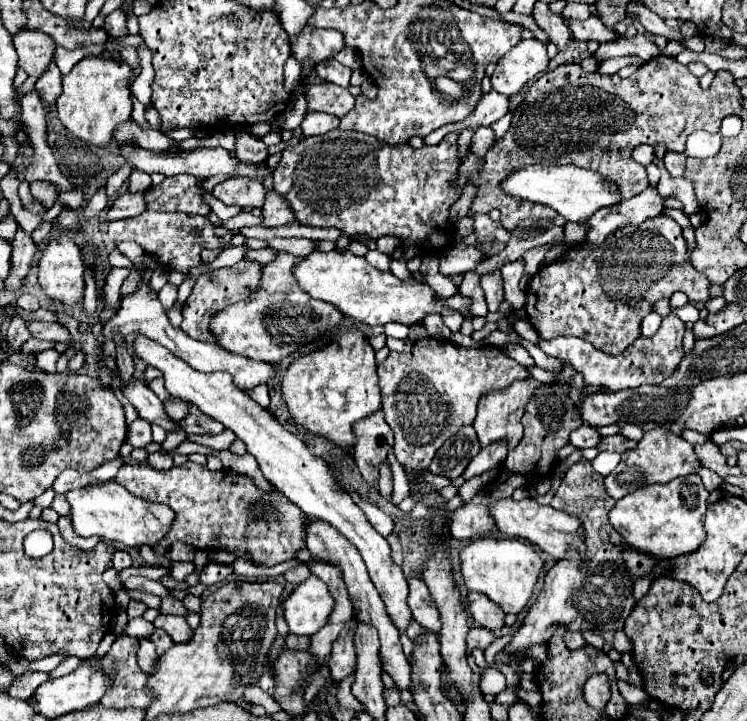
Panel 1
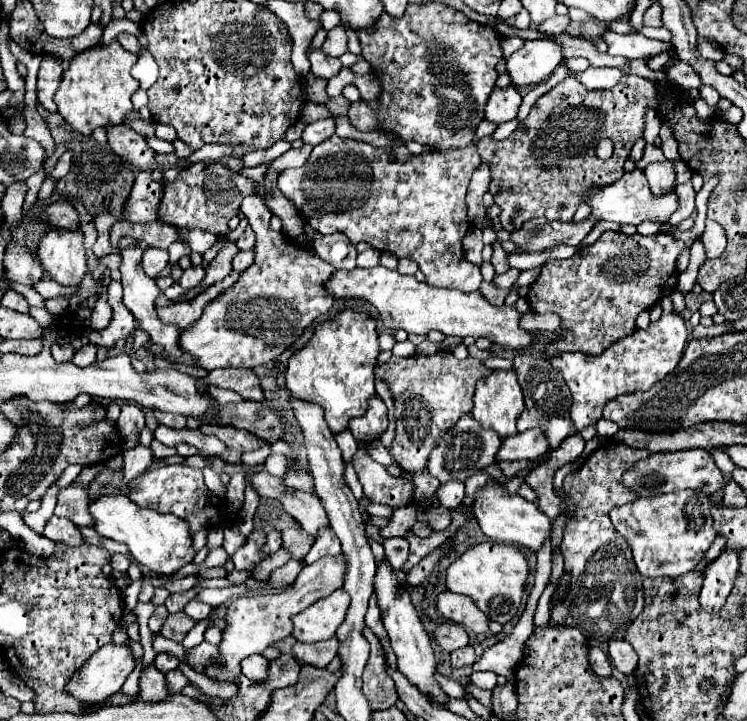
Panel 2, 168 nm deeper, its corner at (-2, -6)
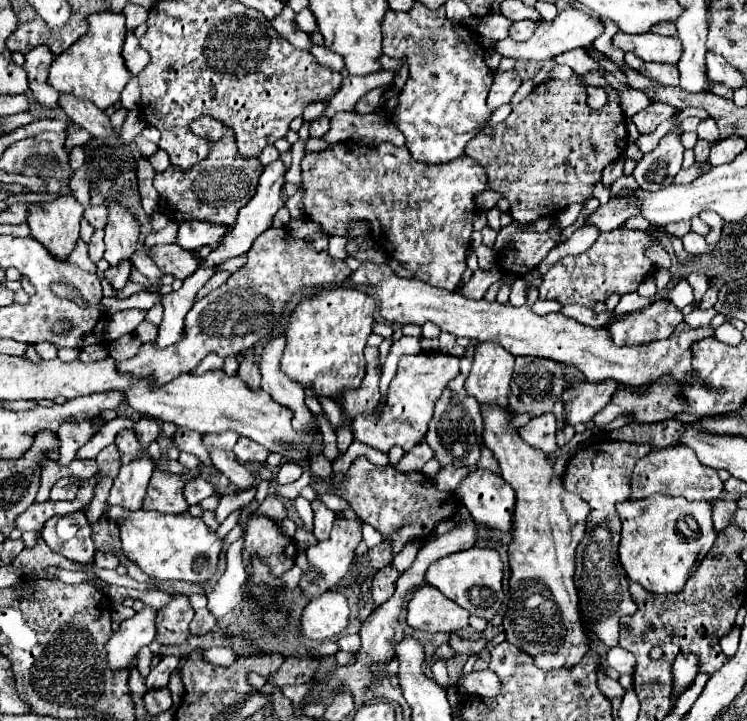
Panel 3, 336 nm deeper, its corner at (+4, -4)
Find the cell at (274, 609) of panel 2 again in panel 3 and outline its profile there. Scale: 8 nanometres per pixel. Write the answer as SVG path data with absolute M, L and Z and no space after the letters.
M348 521L348 531L340 531L340 527L334 527L328 543L318 543L318 545L308 547L306 557L308 557L310 567L314 567L314 569L304 571L302 577L300 577L300 585L298 585L298 589L302 591L306 601L312 601L312 599L324 595L326 591L338 587L340 583L344 583L348 579L350 565L352 565L352 555L354 555L360 541L362 541L360 525L356 521Z

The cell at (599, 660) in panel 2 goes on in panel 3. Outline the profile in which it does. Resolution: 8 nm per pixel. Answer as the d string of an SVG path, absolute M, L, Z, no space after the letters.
M598 667L596 675L598 675L598 681L596 681L596 683L598 683L598 689L600 689L608 699L614 699L614 697L622 697L622 695L624 695L622 685L620 685L618 681L610 679L610 677L606 675L606 671L604 671L604 667Z

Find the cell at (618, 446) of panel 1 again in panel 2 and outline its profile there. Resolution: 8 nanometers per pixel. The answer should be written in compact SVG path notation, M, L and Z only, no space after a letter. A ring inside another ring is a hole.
M608 441L600 445L580 467L576 473L568 473L564 479L564 493L568 493L576 503L574 517L564 527L564 539L562 539L562 555L566 571L572 577L570 593L564 601L564 605L558 601L554 605L554 621L562 625L584 625L586 621L586 609L588 609L588 629L582 627L584 633L588 633L588 643L594 647L606 647L612 639L622 639L628 625L636 619L636 615L644 607L644 595L642 595L642 575L638 573L634 559L630 555L630 547L626 539L612 527L612 521L608 513L616 505L624 505L628 501L636 499L636 493L626 489L622 485L622 473L630 469L636 461L646 459L646 449L634 449L622 443ZM588 561L604 561L604 573L602 565L596 565L596 569L590 569ZM584 567L586 575L596 575L602 581L592 581L592 577L584 579Z

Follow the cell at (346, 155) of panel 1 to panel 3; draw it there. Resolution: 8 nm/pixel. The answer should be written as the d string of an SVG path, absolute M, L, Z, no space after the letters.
M332 143L324 151L306 153L302 163L302 215L322 227L326 235L348 235L350 225L366 221L370 235L386 247L386 253L404 263L406 269L416 273L416 279L444 287L446 291L458 291L462 273L468 269L466 255L470 251L472 219L476 213L474 199L488 189L484 167L468 155L460 155L448 163L428 165L416 161L406 147L382 143L368 147L360 143Z

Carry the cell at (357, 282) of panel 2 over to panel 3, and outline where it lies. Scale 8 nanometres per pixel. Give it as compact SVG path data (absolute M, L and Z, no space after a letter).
M362 263L358 271L354 271L352 281L358 285L370 285L380 301L380 315L392 323L392 325L424 325L434 323L442 331L448 331L456 337L468 337L478 341L490 341L500 343L508 353L514 357L518 355L536 355L546 357L552 361L562 363L574 363L588 381L600 383L604 379L616 379L620 385L630 389L646 387L648 383L660 379L662 375L672 375L676 381L688 383L690 381L690 345L702 337L712 337L714 327L722 325L726 319L722 315L716 315L708 327L692 329L688 323L680 323L676 331L658 343L648 343L644 347L616 347L610 339L610 333L606 329L594 329L588 325L582 325L574 319L568 319L560 313L548 313L548 315L536 315L532 313L530 305L514 307L510 303L498 303L498 301L486 301L486 299L468 299L462 293L450 293L440 287L432 287L428 283L422 283L418 279L404 279L398 277L388 263L376 265L376 263Z

